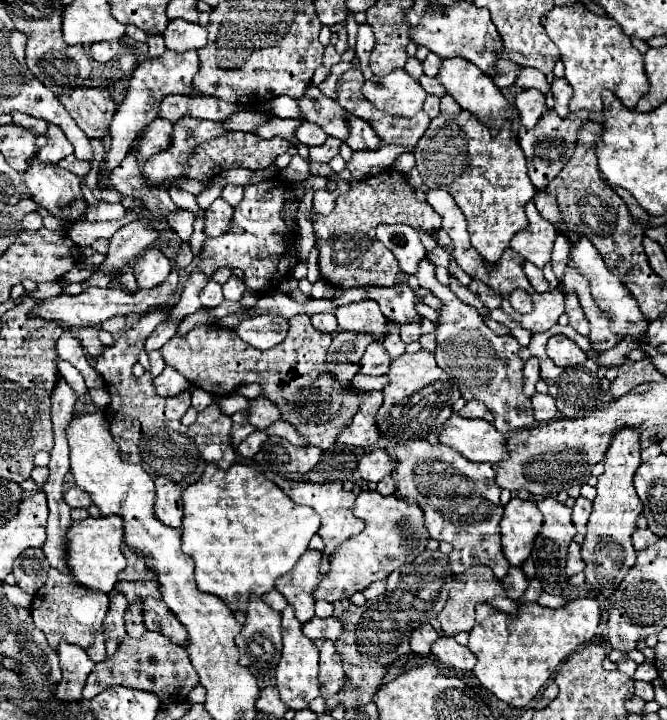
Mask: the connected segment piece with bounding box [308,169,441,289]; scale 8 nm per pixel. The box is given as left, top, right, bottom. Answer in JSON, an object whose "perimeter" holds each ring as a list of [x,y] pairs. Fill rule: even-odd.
{"perimeter":[[[387,169],[361,181],[351,179],[351,189],[335,199],[335,209],[329,215],[316,215],[311,212],[308,219],[313,223],[317,239],[315,245],[319,249],[321,277],[341,289],[369,283],[395,285],[399,263],[395,255],[375,239],[377,225],[405,223],[417,231],[423,229],[427,233],[433,233],[441,225],[439,215],[425,201],[415,199],[413,185],[409,185],[405,175],[397,169]]]}

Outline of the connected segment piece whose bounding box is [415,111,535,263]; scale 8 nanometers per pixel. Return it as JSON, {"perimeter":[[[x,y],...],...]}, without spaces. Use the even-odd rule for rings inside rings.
{"perimeter":[[[468,111],[458,112],[457,115],[439,113],[439,117],[431,119],[429,129],[425,131],[423,139],[417,143],[415,151],[417,169],[421,173],[421,179],[427,187],[443,187],[449,191],[463,211],[467,219],[467,229],[471,235],[471,245],[479,251],[483,259],[489,263],[497,263],[503,255],[503,251],[509,247],[511,237],[517,231],[527,229],[527,217],[525,217],[525,205],[533,199],[535,187],[527,175],[527,163],[525,155],[515,139],[511,139],[511,131],[505,125],[497,137],[491,137],[491,131],[481,121],[473,119]]]}

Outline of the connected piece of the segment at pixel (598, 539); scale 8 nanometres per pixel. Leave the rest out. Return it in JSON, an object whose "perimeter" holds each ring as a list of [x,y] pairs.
{"perimeter":[[[633,427],[617,431],[611,439],[611,447],[607,449],[603,463],[605,473],[597,481],[597,497],[593,499],[593,511],[587,521],[587,535],[581,545],[581,557],[585,563],[585,583],[611,599],[615,587],[619,587],[623,581],[623,575],[627,575],[629,567],[635,565],[637,555],[631,545],[631,535],[637,529],[637,517],[643,511],[643,503],[633,487],[633,473],[641,463],[639,431]]]}

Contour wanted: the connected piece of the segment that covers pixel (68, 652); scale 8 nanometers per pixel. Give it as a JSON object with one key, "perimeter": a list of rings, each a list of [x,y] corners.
{"perimeter":[[[59,643],[59,645],[61,647],[57,649],[57,655],[59,655],[59,667],[63,671],[63,679],[57,685],[55,697],[67,703],[79,701],[85,679],[95,663],[87,657],[87,653],[81,647],[75,647],[71,643]]]}

